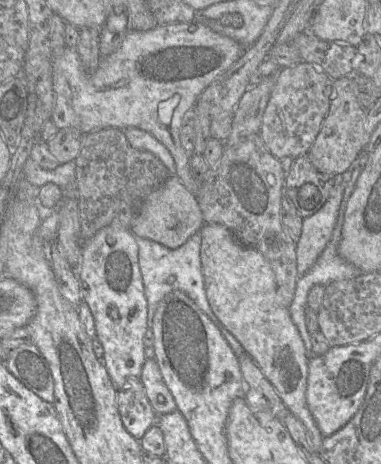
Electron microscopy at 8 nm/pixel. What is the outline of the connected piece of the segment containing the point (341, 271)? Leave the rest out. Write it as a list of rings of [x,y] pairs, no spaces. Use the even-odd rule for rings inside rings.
[[[358,158],[353,164],[352,168],[350,169],[350,179],[346,183],[344,194],[343,194],[343,199],[340,204],[340,209],[339,209],[339,214],[338,214],[338,219],[336,222],[336,226],[333,230],[332,238],[327,244],[326,248],[322,252],[322,254],[318,257],[316,262],[313,264],[313,266],[302,276],[299,276],[296,282],[296,287],[295,287],[295,293],[293,300],[291,304],[289,305],[288,309],[292,318],[292,321],[296,325],[296,327],[299,330],[299,333],[301,335],[301,338],[304,343],[304,348],[306,349],[306,356],[307,358],[312,358],[314,357],[314,353],[312,352],[312,344],[311,344],[311,339],[310,339],[310,333],[306,327],[305,324],[305,308],[306,308],[306,303],[307,303],[307,295],[310,290],[310,288],[314,285],[323,285],[325,286],[326,284],[335,281],[335,280],[341,280],[341,279],[349,279],[349,278],[354,278],[362,273],[362,271],[357,268],[355,265],[352,263],[344,260],[341,258],[338,254],[338,244],[341,239],[341,234],[342,234],[342,226],[344,223],[344,215],[345,215],[345,210],[347,207],[347,202],[352,194],[352,192],[355,189],[357,180],[361,174],[361,168],[358,163]]]

